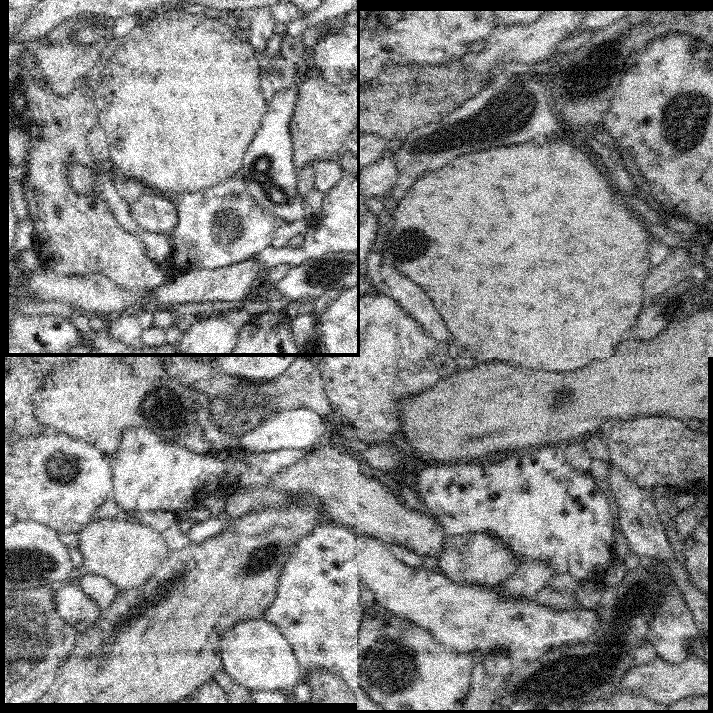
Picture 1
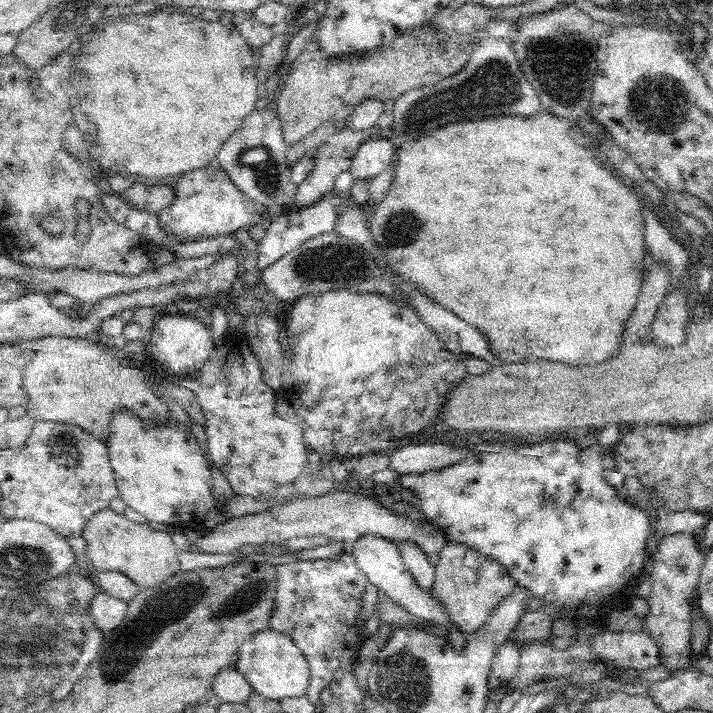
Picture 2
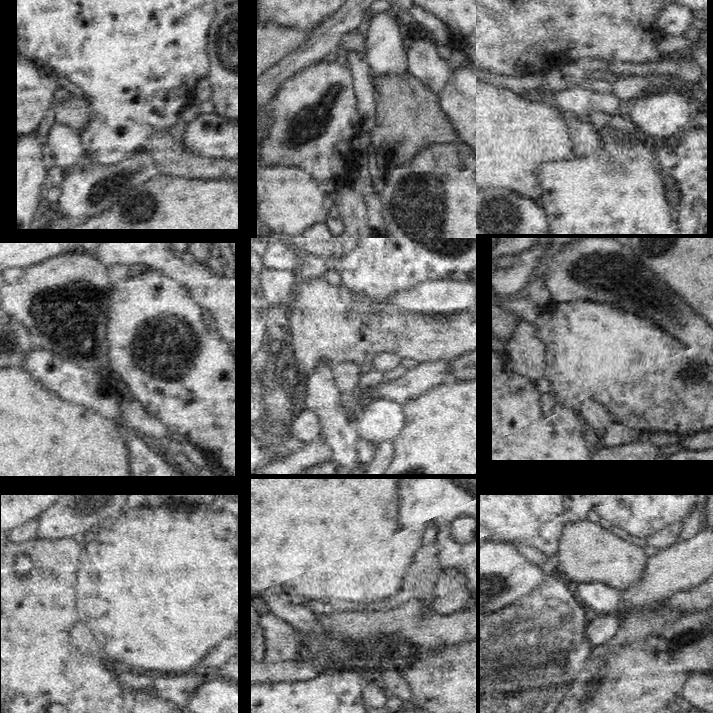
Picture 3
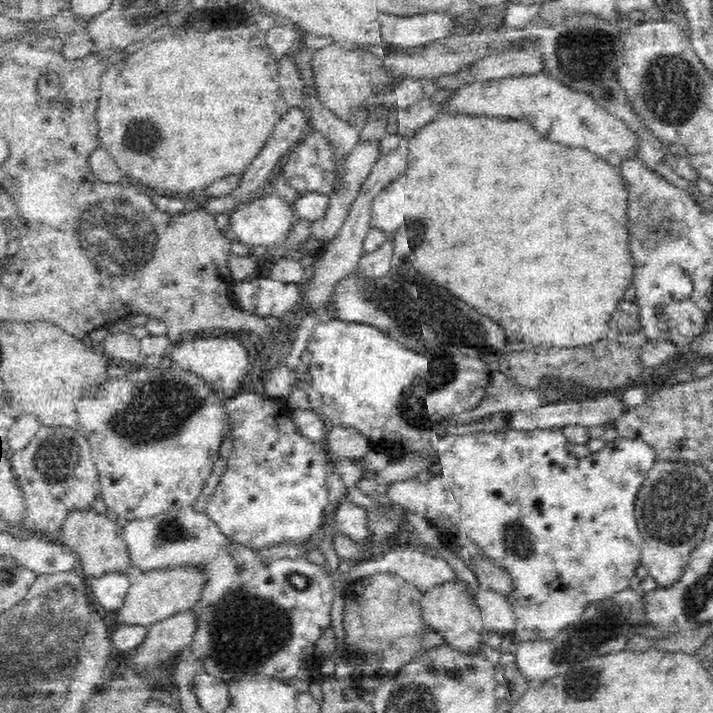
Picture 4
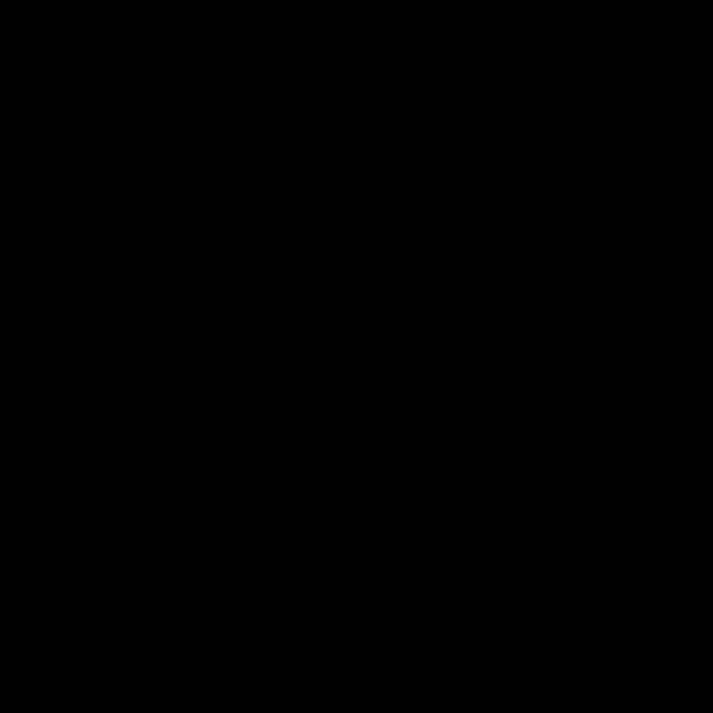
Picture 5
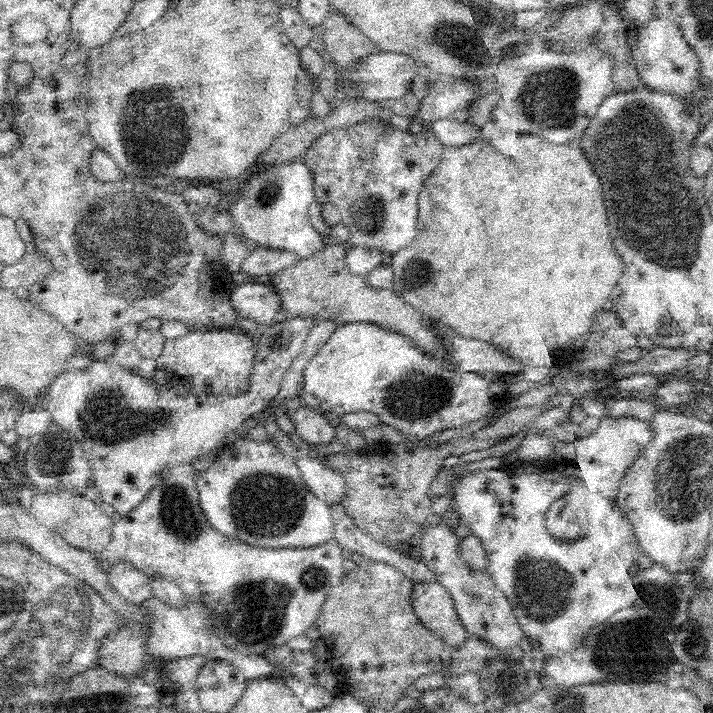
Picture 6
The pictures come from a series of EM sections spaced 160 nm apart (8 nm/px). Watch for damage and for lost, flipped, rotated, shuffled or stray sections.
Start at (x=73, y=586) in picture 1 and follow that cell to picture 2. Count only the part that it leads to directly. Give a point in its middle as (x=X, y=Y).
(x=108, y=612)

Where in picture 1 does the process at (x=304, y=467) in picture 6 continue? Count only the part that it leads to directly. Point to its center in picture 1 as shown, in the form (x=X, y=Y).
(x=477, y=620)

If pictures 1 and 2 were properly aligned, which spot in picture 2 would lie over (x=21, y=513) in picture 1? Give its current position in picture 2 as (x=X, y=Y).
(x=31, y=508)

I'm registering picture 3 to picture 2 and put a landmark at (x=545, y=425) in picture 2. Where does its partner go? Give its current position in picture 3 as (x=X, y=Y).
(x=327, y=666)

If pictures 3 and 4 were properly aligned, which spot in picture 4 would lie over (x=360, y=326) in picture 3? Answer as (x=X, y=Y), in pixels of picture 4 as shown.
(x=372, y=99)

